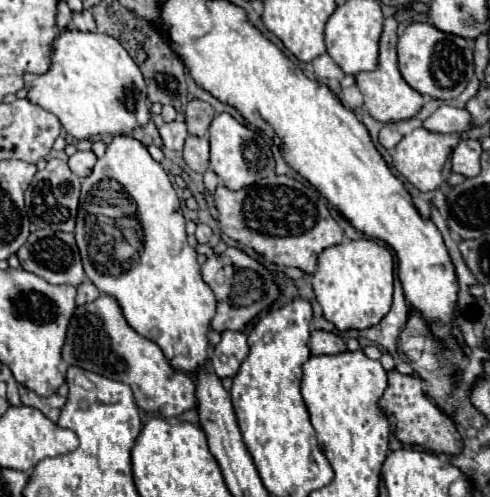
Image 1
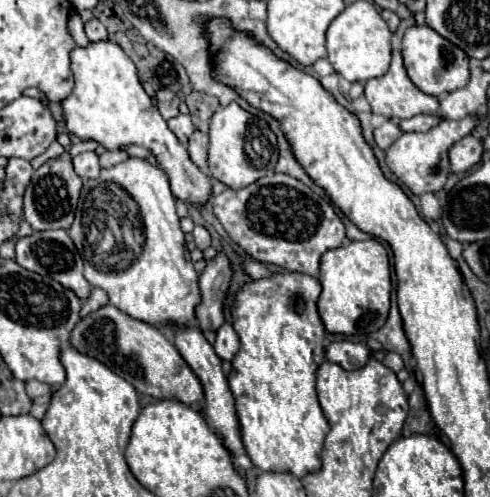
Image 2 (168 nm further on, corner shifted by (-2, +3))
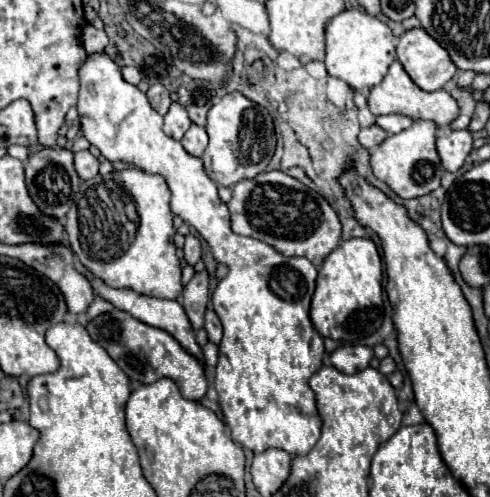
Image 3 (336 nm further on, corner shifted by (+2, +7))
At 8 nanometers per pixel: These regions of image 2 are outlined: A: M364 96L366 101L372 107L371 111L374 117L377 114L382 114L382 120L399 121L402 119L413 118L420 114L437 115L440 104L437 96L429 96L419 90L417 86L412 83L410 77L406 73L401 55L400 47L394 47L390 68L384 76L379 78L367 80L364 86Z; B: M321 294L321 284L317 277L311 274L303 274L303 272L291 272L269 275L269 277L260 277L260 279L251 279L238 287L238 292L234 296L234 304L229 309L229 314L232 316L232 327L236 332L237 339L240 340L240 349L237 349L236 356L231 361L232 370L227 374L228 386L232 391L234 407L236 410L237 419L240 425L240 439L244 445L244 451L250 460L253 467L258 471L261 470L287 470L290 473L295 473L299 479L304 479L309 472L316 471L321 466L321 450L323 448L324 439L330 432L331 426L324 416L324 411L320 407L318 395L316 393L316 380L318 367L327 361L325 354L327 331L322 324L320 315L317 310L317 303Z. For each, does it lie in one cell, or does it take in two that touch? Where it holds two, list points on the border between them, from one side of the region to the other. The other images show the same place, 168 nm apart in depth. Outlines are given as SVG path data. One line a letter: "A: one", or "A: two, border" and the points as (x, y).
A: one
B: one

